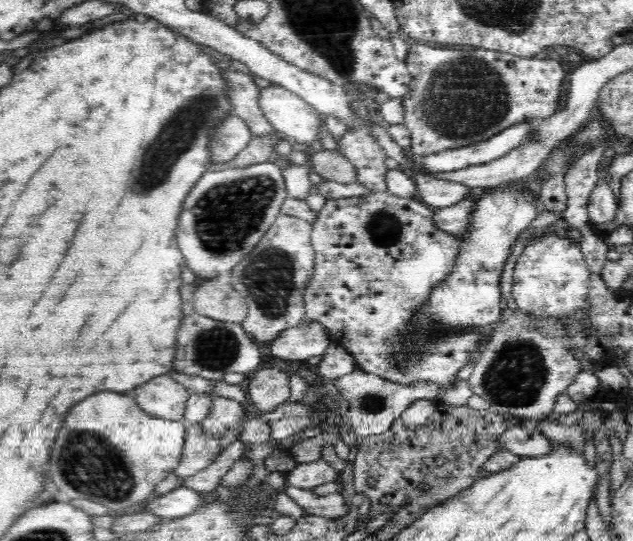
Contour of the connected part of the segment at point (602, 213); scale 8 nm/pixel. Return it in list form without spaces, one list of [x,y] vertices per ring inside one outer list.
[[[604,175],[597,181],[588,200],[588,215],[592,222],[607,224],[614,219],[617,210],[617,199],[609,185],[608,178]]]

